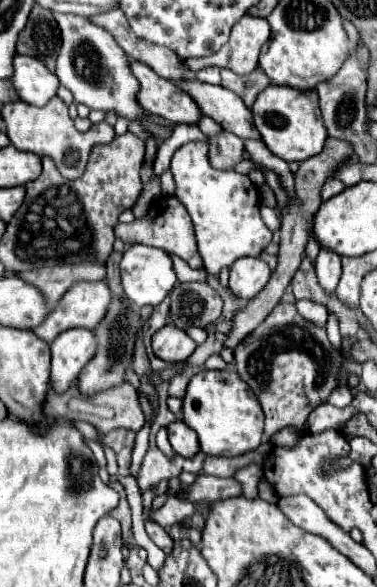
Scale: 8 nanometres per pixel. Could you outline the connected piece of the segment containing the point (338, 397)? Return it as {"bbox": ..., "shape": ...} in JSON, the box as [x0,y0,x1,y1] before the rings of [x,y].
{"bbox":[327,386,353,408],"shape":[[[340,386],[336,388],[327,399],[327,403],[330,403],[336,407],[344,408],[348,406],[353,400],[351,391],[347,386]]]}

